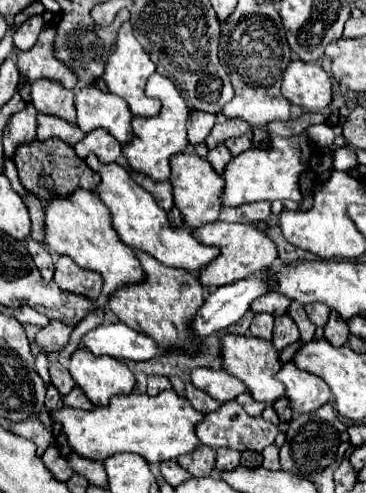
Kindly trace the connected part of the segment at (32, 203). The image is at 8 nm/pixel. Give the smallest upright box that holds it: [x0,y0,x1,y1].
[24,193,44,243]

